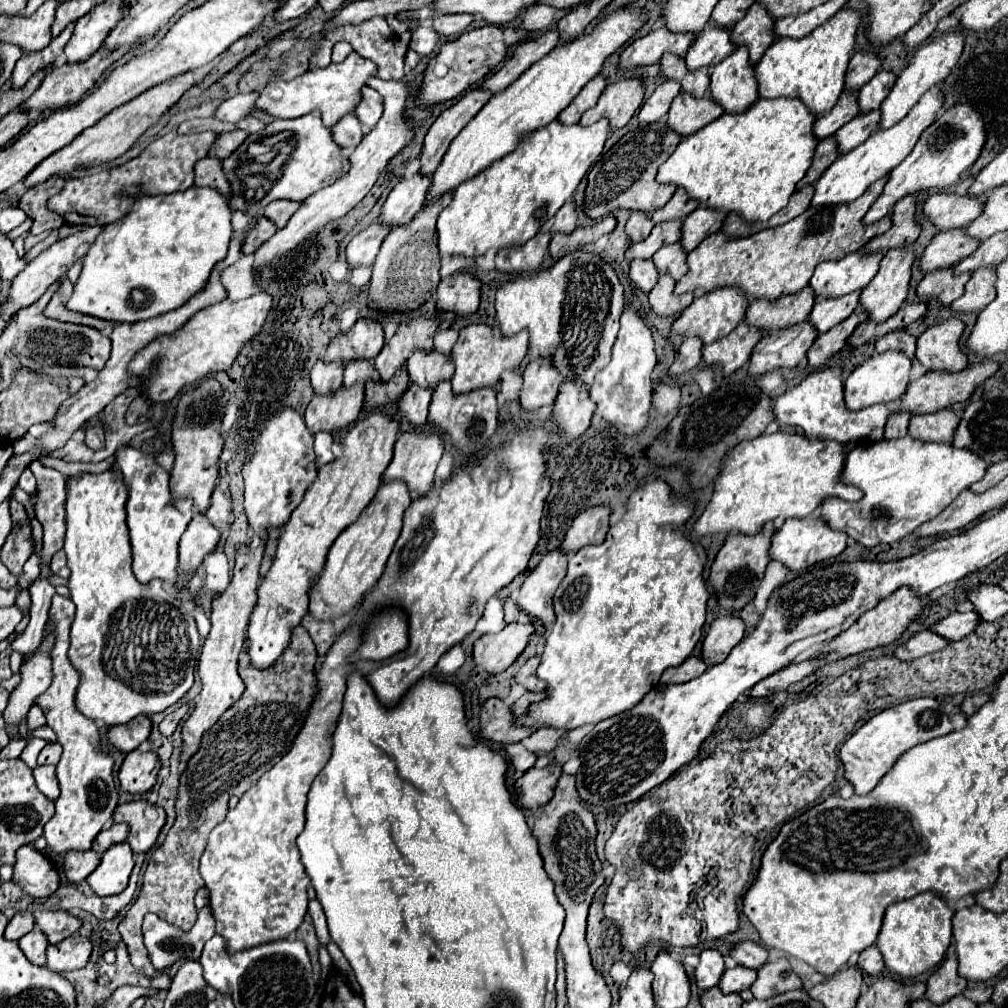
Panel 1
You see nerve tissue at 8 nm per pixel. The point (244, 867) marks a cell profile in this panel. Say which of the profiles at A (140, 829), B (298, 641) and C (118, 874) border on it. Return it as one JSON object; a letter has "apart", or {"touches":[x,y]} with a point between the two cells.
{"A":"apart","B":{"touches":[294,739]},"C":"apart"}

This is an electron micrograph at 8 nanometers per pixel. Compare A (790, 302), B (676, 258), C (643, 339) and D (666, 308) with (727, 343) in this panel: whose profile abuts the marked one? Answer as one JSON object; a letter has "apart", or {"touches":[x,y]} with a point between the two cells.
{"A":{"touches":[754,325]},"B":"apart","C":"apart","D":"apart"}

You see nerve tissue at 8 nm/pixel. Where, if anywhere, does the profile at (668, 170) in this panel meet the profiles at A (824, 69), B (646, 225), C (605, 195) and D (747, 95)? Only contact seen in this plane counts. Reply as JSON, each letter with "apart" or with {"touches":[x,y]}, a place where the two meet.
{"A":{"touches":[792,97]},"B":"apart","C":{"touches":[664,162]},"D":{"touches":[745,110]}}

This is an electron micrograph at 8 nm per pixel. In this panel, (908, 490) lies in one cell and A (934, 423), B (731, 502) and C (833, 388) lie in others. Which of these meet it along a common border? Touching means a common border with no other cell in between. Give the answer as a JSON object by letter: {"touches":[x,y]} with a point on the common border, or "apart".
{"A":{"touches":[927,440]},"B":{"touches":[844,482]},"C":{"touches":[870,441]}}

